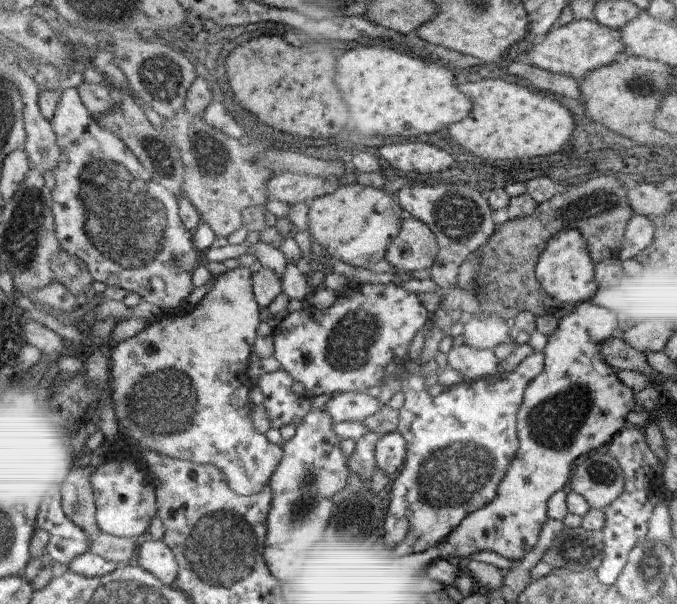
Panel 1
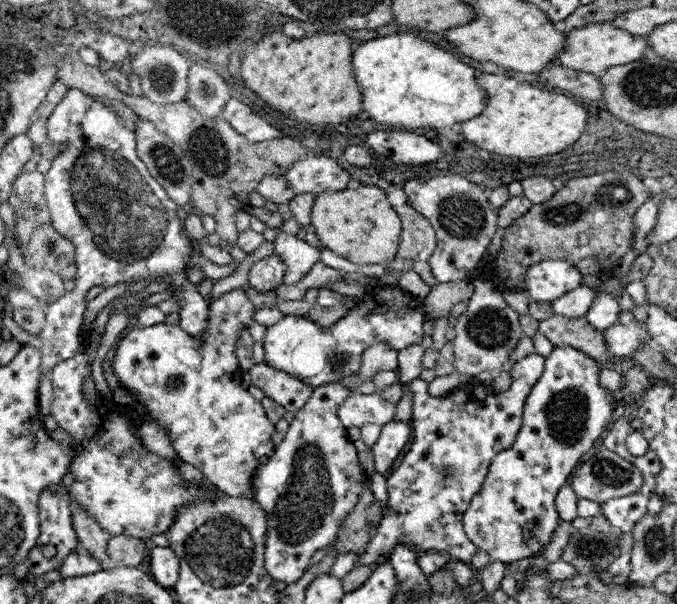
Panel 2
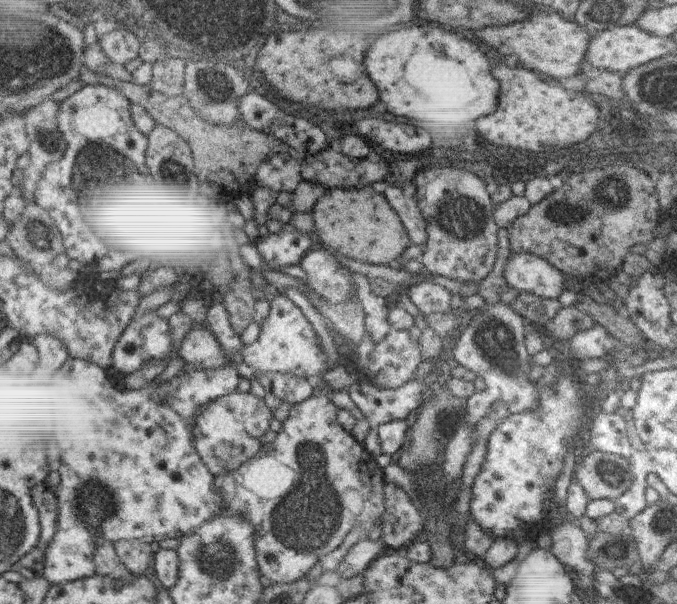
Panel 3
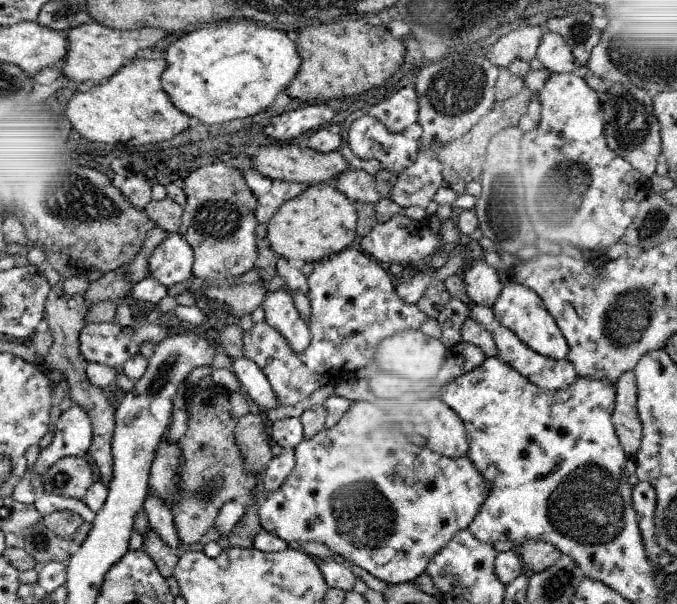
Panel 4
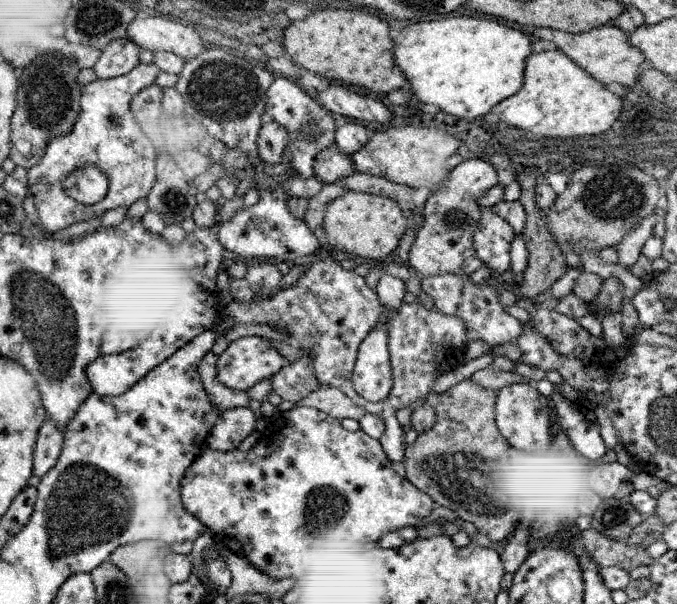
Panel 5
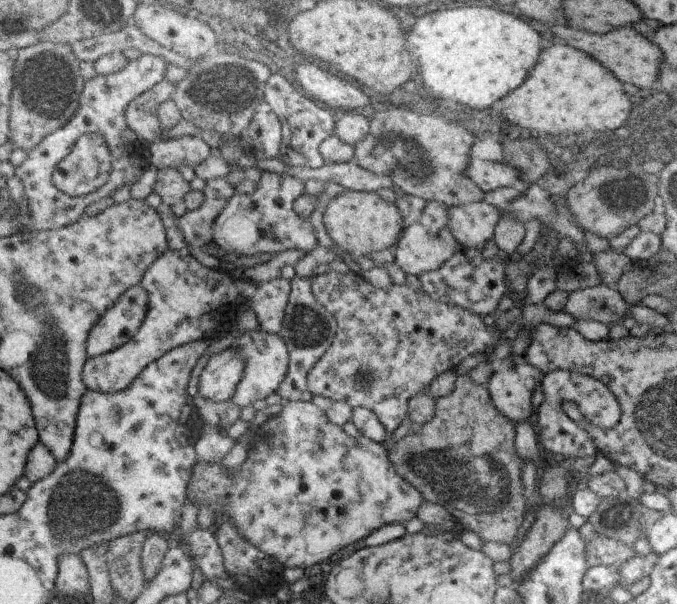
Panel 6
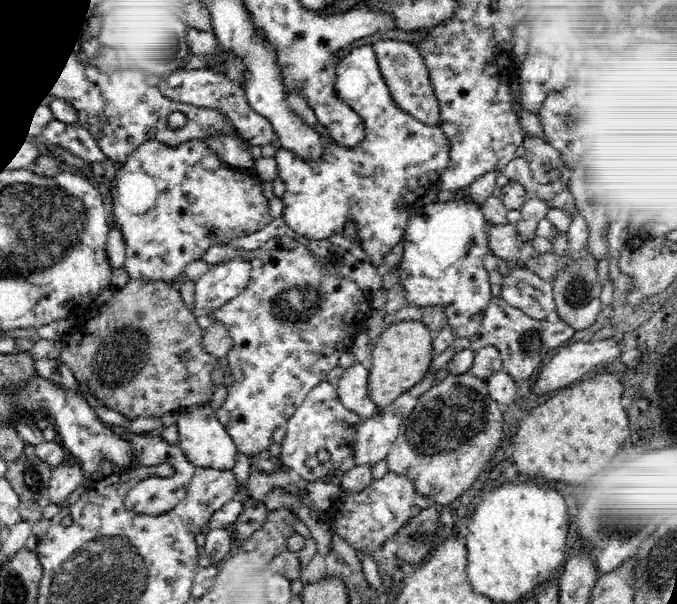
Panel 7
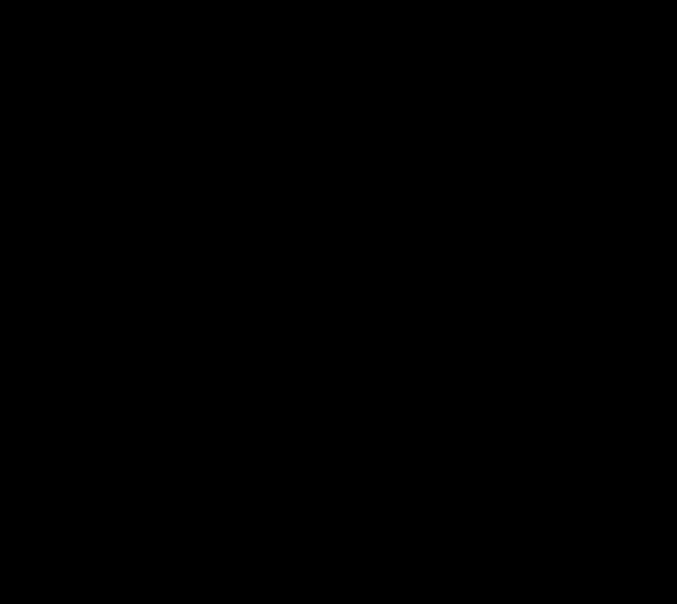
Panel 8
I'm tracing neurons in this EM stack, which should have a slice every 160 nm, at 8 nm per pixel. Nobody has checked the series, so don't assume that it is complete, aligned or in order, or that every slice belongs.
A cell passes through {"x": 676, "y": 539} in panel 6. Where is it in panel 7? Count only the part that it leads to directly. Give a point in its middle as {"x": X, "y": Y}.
{"x": 5, "y": 503}

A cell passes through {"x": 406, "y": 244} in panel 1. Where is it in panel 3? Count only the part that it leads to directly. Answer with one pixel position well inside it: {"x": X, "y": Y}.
{"x": 415, "y": 224}

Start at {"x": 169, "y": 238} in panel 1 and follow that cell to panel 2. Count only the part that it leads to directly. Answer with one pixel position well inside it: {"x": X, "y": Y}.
{"x": 126, "y": 229}

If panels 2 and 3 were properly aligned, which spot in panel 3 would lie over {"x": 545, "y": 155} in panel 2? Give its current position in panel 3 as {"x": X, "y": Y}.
{"x": 545, "y": 155}

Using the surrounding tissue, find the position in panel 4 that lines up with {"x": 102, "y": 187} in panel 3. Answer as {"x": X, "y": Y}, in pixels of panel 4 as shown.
{"x": 574, "y": 187}

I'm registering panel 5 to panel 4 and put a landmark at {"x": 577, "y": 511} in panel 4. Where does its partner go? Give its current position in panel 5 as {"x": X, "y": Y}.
{"x": 99, "y": 511}

